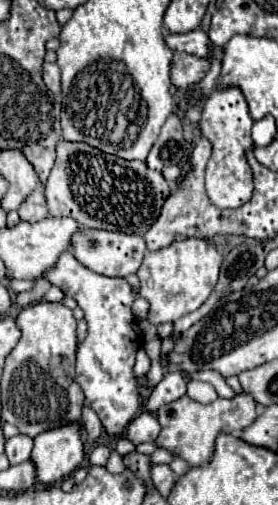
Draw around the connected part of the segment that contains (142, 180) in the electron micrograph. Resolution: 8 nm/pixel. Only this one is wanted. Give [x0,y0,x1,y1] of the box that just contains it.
[46,140,172,236]

